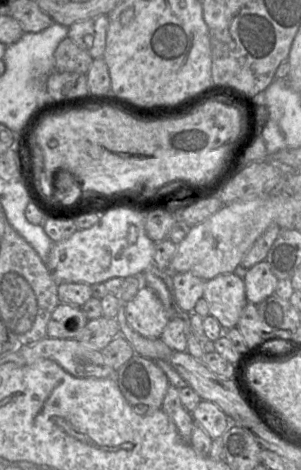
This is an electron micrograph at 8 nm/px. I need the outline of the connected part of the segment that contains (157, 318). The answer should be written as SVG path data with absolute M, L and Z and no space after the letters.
M143 284L135 297L126 303L125 316L130 327L148 339L160 338L171 319L170 312L165 308L155 292Z

